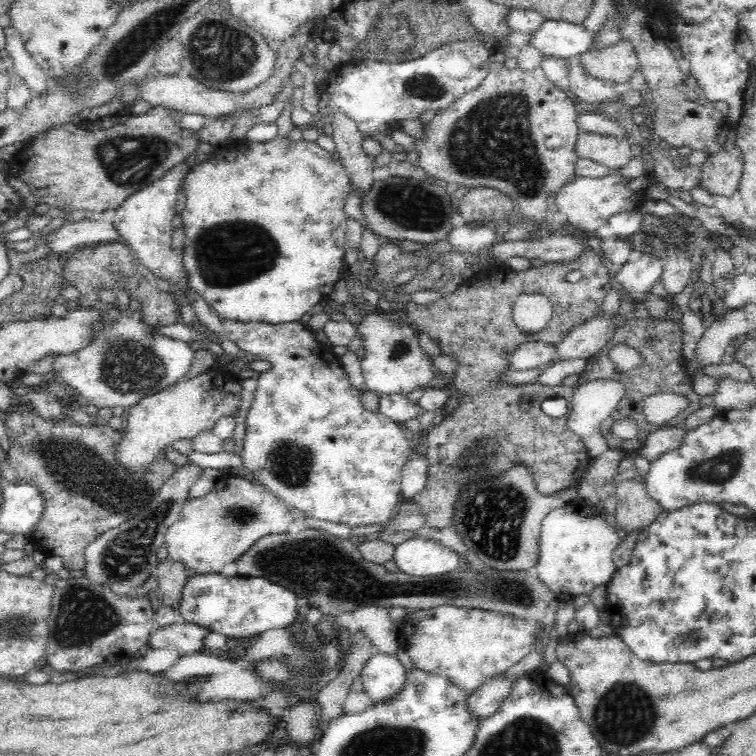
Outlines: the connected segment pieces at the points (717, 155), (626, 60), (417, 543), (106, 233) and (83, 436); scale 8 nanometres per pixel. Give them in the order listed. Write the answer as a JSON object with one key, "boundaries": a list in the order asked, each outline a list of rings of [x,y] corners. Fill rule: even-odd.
{"boundaries":[[[[729,129],[722,148],[708,154],[700,166],[700,187],[711,196],[732,196],[737,192],[743,170],[743,154],[735,140],[735,130]]],[[[624,42],[590,49],[578,55],[578,63],[586,75],[614,84],[628,81],[639,68],[633,47]]],[[[418,536],[396,546],[393,554],[399,570],[414,576],[448,573],[458,567],[460,557],[444,543]]],[[[97,214],[95,218],[65,223],[51,234],[51,250],[60,256],[68,255],[73,250],[84,246],[116,242],[124,242],[124,238],[114,221],[101,220]]],[[[19,408],[13,409],[2,415],[4,422],[4,427],[6,429],[6,434],[10,441],[10,448],[8,452],[8,460],[4,461],[4,472],[2,473],[2,478],[8,483],[26,483],[28,486],[36,489],[36,492],[40,497],[42,497],[42,513],[40,519],[34,524],[32,530],[28,534],[28,542],[37,549],[39,552],[44,554],[44,556],[60,556],[62,558],[63,566],[69,570],[82,570],[85,568],[85,548],[93,540],[96,540],[97,536],[100,536],[103,532],[106,532],[110,528],[115,528],[129,519],[132,519],[136,514],[139,514],[144,508],[146,508],[162,486],[164,480],[168,476],[174,474],[176,468],[170,461],[167,461],[163,454],[158,454],[152,461],[148,462],[146,466],[140,466],[140,470],[133,470],[129,466],[126,466],[120,457],[118,457],[118,448],[120,444],[126,440],[125,429],[116,430],[107,424],[102,426],[102,424],[94,424],[94,426],[79,426],[77,423],[71,419],[60,418],[60,420],[46,420],[42,418],[38,412],[33,410],[26,410],[26,412],[21,412]]]]}

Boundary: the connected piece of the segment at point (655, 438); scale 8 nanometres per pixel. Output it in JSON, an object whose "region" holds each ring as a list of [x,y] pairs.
{"region":[[[685,424],[669,425],[656,429],[656,432],[647,436],[639,455],[648,458],[650,461],[656,460],[662,454],[679,448],[688,431],[689,429]]]}

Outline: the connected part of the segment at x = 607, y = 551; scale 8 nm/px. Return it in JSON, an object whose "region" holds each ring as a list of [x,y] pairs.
{"region":[[[577,496],[560,507],[542,520],[532,570],[559,601],[566,602],[575,597],[589,596],[596,587],[607,585],[612,580],[618,569],[612,561],[612,554],[623,540],[622,528],[614,518],[590,508],[582,497]]]}

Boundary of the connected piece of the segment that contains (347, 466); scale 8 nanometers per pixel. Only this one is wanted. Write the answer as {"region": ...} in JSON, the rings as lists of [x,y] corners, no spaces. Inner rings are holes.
{"region":[[[192,289],[189,290],[189,296],[196,321],[201,326],[217,332],[222,340],[235,341],[245,352],[273,362],[273,367],[258,378],[258,387],[246,420],[241,458],[248,472],[252,472],[297,515],[346,524],[350,528],[383,524],[391,520],[398,506],[406,502],[406,498],[401,496],[401,470],[413,444],[388,416],[366,412],[362,396],[352,387],[332,348],[314,339],[307,326],[299,321],[269,325],[222,320]]]}

